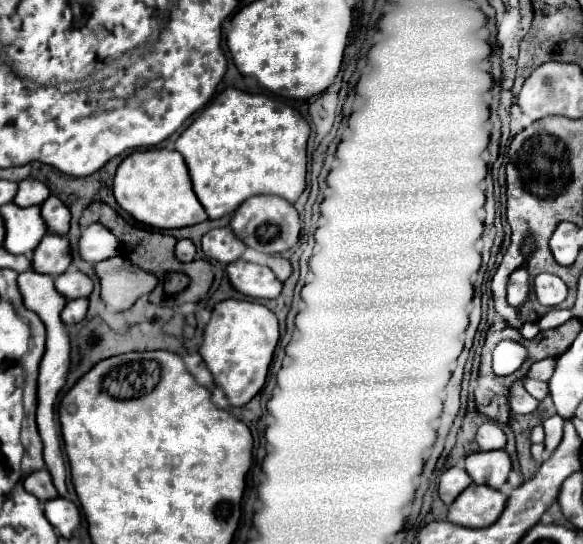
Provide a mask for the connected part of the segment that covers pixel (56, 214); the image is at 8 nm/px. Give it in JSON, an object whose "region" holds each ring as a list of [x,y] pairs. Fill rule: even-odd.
{"region":[[[51,195],[41,205],[41,217],[43,217],[49,233],[55,233],[55,235],[61,235],[61,237],[67,235],[71,213],[67,211],[67,207],[63,207],[63,203],[59,199],[55,199],[55,195]]]}

